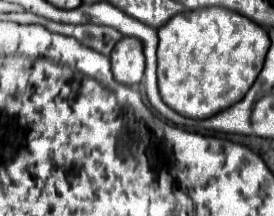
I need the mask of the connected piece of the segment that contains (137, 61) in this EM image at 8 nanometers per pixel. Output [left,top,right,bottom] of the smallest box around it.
[112,36,144,86]

